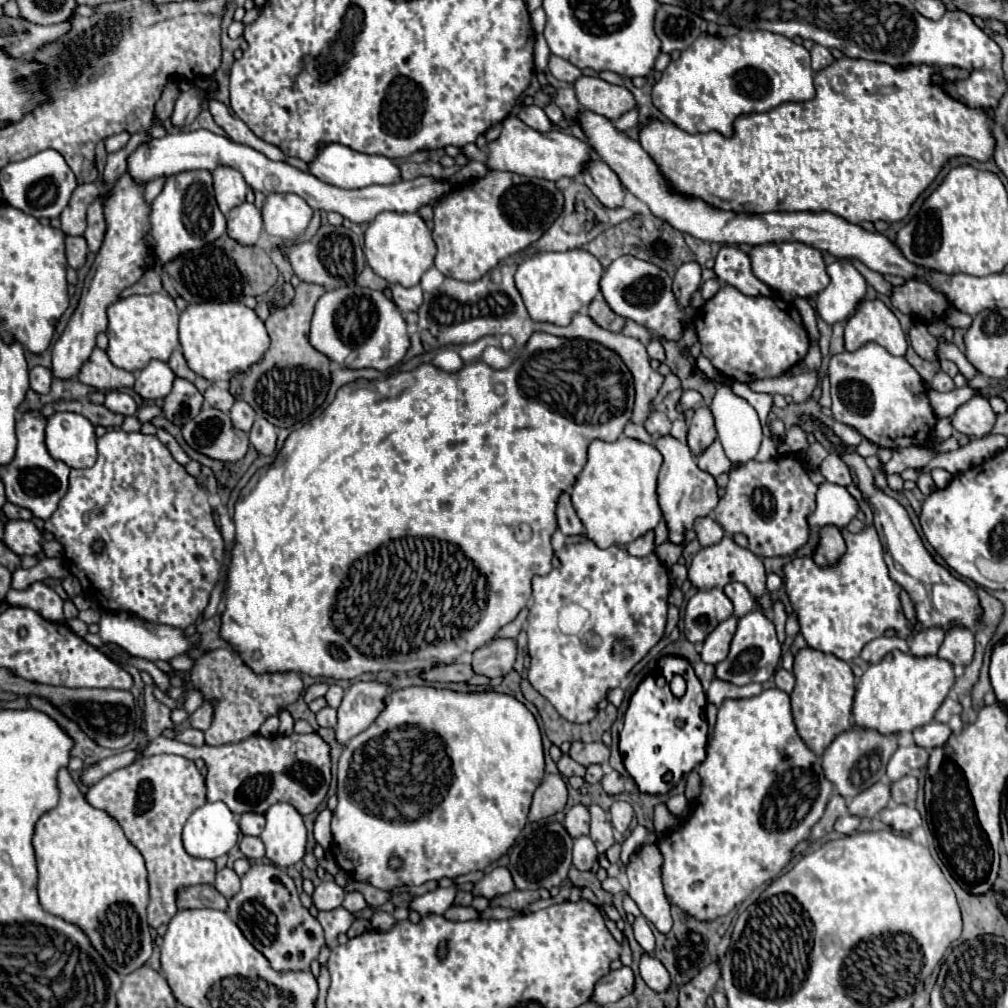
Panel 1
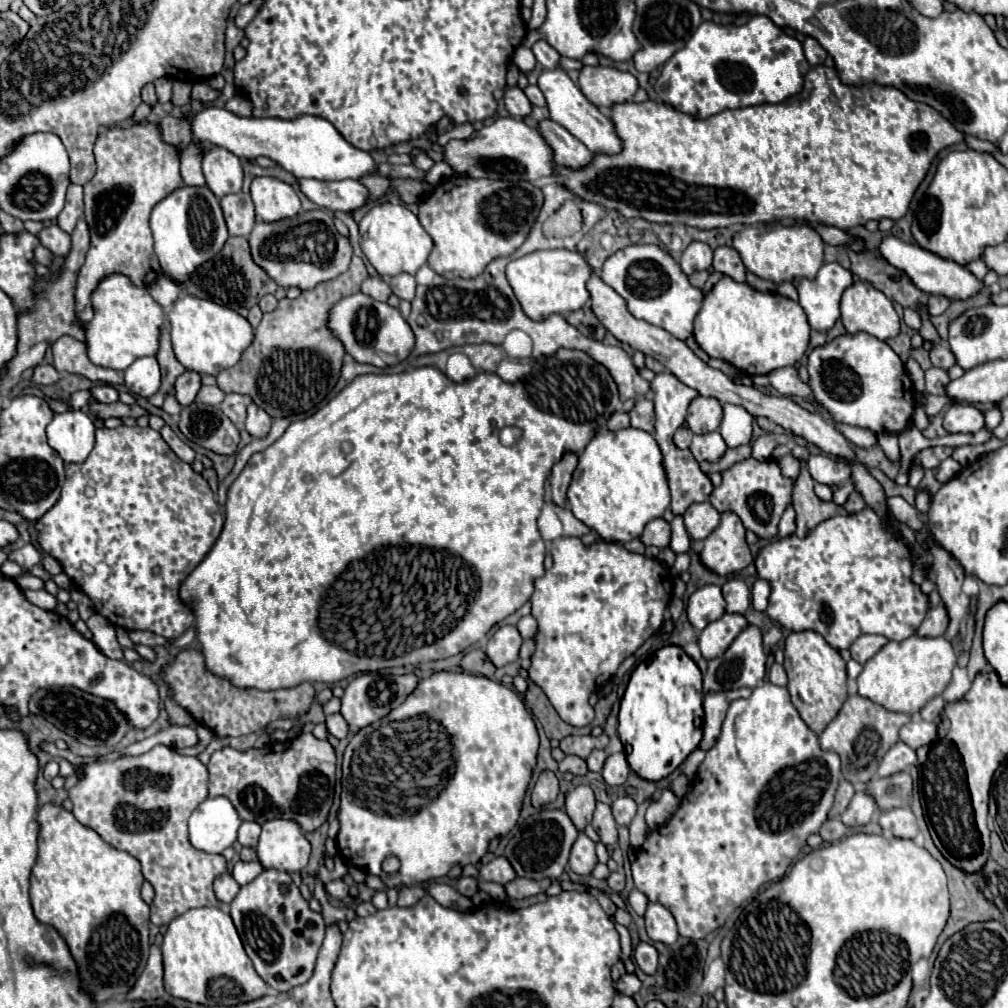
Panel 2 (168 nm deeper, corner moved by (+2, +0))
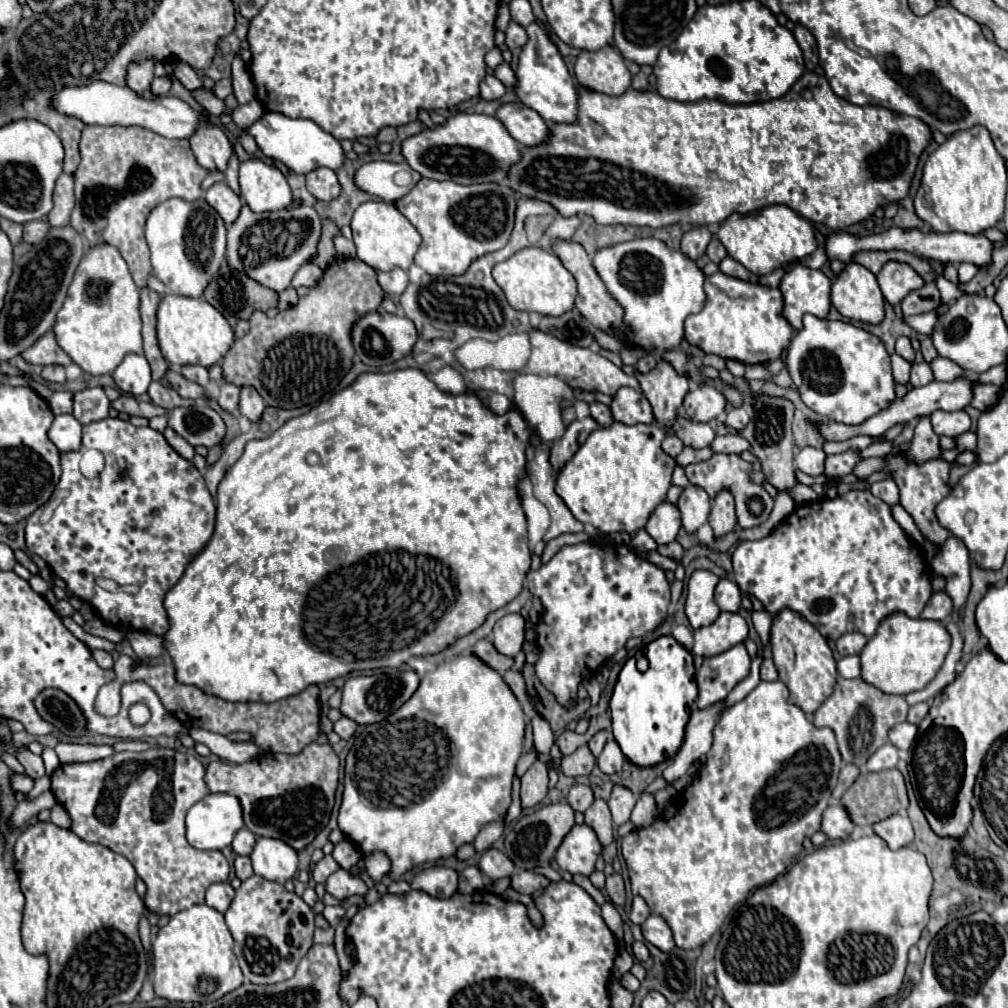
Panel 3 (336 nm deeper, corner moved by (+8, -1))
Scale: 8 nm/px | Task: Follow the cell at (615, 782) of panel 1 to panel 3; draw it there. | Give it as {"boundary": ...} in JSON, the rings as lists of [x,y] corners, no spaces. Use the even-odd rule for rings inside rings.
{"boundary":[[[608,740],[602,754],[598,756],[598,766],[604,774],[614,774],[614,772],[620,772],[622,770],[622,764],[624,764],[626,756],[622,754],[620,746],[616,740]]]}

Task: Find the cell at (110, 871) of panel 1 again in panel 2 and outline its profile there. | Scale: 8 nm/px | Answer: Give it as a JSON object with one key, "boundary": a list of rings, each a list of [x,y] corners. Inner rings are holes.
{"boundary":[[[42,805],[38,811],[38,821],[42,825],[38,833],[38,859],[30,877],[30,901],[36,919],[56,927],[66,939],[72,957],[80,967],[84,989],[92,991],[94,999],[100,999],[102,1003],[114,995],[126,995],[142,973],[150,949],[150,907],[140,897],[140,887],[144,883],[140,861],[130,853],[106,843],[94,829],[82,825],[74,813],[62,805]]]}

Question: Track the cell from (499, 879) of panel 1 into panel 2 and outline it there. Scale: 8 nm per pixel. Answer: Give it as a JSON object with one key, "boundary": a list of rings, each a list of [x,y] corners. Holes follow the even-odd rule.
{"boundary":[[[496,857],[488,865],[482,865],[480,867],[480,879],[484,879],[484,881],[492,881],[492,883],[506,885],[514,877],[516,877],[516,873],[512,871],[512,865],[504,857]]]}

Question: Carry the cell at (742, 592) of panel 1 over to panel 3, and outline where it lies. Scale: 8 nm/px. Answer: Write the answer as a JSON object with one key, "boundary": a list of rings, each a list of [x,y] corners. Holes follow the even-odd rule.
{"boundary":[[[722,578],[716,586],[716,604],[720,606],[720,610],[726,610],[726,612],[738,612],[740,610],[740,588],[736,582],[728,580],[728,578]]]}

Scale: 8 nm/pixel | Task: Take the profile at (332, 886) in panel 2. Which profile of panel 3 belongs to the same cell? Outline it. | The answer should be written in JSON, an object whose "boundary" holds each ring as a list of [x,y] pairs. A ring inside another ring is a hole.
{"boundary":[[[338,868],[326,880],[326,892],[336,896],[338,900],[344,900],[350,896],[366,896],[366,884],[362,882],[360,876],[354,876],[352,872]]]}

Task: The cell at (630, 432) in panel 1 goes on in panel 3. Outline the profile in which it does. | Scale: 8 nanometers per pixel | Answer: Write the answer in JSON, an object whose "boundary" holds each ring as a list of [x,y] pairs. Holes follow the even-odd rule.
{"boundary":[[[600,402],[590,404],[590,416],[594,420],[598,420],[598,424],[602,424],[602,426],[608,426],[608,424],[614,422],[612,416],[610,416],[610,408],[606,404],[600,404]]]}

